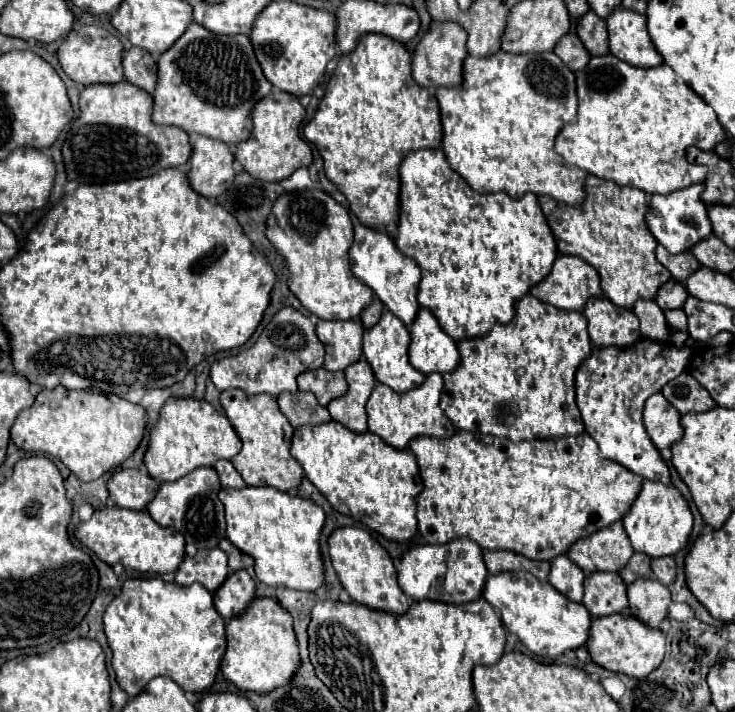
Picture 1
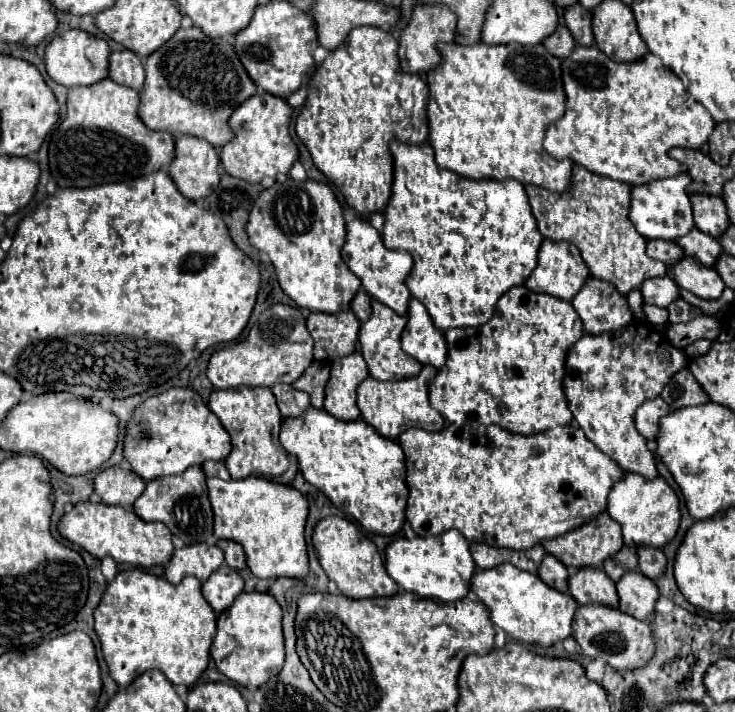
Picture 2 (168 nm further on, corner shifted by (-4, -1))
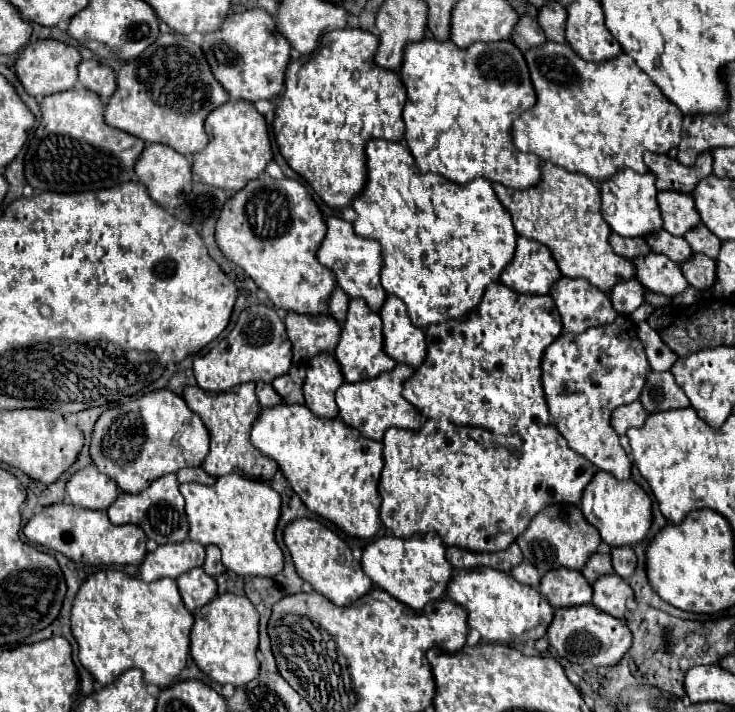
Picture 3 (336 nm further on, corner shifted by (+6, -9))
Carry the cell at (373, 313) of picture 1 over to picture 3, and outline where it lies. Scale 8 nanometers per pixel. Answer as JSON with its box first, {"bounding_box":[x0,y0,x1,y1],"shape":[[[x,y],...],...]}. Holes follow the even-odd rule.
{"bounding_box":[329,288,349,324],"shape":[[[335,288],[331,294],[331,304],[329,304],[329,314],[333,314],[333,318],[343,324],[347,318],[347,308],[349,308],[349,296],[341,290]]]}

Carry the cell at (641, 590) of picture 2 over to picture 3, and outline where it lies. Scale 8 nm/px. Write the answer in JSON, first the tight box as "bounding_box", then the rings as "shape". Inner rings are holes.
{"bounding_box":[593,574,635,620],"shape":[[[617,574],[601,576],[593,584],[593,606],[619,620],[625,620],[629,598],[635,598],[633,588],[623,578],[617,578]]]}

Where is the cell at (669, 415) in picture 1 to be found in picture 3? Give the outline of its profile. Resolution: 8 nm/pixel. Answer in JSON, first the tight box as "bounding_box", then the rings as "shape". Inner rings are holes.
{"bounding_box":[611,400,649,438],"shape":[[[635,400],[635,402],[627,404],[627,406],[619,406],[619,408],[613,412],[613,416],[611,416],[611,424],[613,424],[615,432],[617,432],[621,438],[625,438],[627,430],[629,430],[629,428],[641,428],[641,426],[645,424],[647,416],[649,416],[649,414],[647,414],[645,408],[641,406],[641,402]]]}

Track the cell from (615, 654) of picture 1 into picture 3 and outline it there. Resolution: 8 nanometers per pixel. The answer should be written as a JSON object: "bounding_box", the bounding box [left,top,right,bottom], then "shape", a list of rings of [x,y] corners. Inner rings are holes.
{"bounding_box":[547,604,633,668],"shape":[[[593,604],[555,610],[555,618],[547,630],[547,638],[561,658],[577,664],[605,666],[605,668],[619,664],[619,660],[627,654],[627,650],[633,644],[631,630],[625,626],[625,622],[597,610]]]}

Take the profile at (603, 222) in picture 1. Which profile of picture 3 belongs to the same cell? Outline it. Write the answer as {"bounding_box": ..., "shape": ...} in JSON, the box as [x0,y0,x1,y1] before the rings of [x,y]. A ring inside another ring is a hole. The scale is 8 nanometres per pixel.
{"bounding_box":[493,162,635,294],"shape":[[[543,162],[543,178],[529,190],[509,190],[493,184],[499,200],[511,212],[519,236],[541,242],[553,252],[557,266],[567,278],[587,278],[593,286],[609,294],[617,282],[635,278],[633,262],[613,252],[609,244],[609,224],[601,218],[601,190],[585,174],[569,174],[561,166]]]}

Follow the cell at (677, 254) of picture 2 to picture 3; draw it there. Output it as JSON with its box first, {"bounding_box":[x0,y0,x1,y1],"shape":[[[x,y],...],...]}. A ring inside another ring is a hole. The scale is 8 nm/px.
{"bounding_box":[611,234,651,260],"shape":[[[611,234],[611,246],[613,250],[617,250],[619,256],[627,258],[627,260],[635,260],[639,256],[647,256],[651,254],[651,246],[645,242],[645,238],[621,238],[619,234]]]}

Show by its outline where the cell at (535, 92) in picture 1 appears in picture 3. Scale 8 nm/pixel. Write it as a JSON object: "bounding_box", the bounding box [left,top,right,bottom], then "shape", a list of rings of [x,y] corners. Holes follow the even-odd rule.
{"bounding_box":[401,38,541,190],"shape":[[[425,38],[405,48],[401,78],[407,88],[407,102],[403,108],[405,140],[421,172],[435,172],[443,178],[465,184],[473,178],[489,178],[515,190],[527,190],[541,178],[541,160],[533,154],[521,154],[513,146],[513,120],[533,108],[537,102],[533,82],[525,56],[513,42],[477,42],[469,48],[457,48],[453,42],[435,42]]]}

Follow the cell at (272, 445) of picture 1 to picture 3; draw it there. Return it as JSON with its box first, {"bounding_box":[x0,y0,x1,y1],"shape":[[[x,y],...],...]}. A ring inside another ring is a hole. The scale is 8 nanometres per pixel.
{"bounding_box":[183,382,279,482],"shape":[[[253,382],[235,386],[221,394],[211,394],[197,386],[189,386],[183,390],[183,398],[189,404],[189,408],[195,414],[199,414],[199,418],[203,420],[203,424],[207,426],[209,436],[211,436],[211,450],[201,466],[207,474],[211,474],[215,478],[225,476],[225,474],[241,474],[245,478],[263,480],[263,482],[269,482],[275,476],[275,472],[279,470],[277,462],[273,458],[263,456],[249,440],[251,426],[253,426],[253,422],[257,422],[257,416],[261,412],[261,404],[257,402]]]}

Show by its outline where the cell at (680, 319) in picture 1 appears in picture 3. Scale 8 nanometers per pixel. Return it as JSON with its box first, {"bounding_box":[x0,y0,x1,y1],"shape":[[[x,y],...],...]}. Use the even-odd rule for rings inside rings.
{"bounding_box":[551,276,619,334],"shape":[[[563,276],[553,286],[551,296],[561,314],[563,330],[569,334],[581,334],[587,328],[615,322],[619,316],[617,310],[613,310],[609,296],[585,282],[585,278]]]}

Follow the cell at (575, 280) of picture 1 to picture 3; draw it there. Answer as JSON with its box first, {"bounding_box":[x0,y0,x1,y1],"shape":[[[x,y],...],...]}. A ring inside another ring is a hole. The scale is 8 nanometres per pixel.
{"bounding_box":[501,236,561,294],"shape":[[[521,236],[513,262],[501,274],[501,282],[519,294],[549,294],[559,278],[561,270],[557,270],[549,248]]]}

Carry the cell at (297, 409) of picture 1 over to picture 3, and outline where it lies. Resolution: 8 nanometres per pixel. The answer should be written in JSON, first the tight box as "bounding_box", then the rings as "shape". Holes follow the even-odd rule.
{"bounding_box":[257,382,283,408],"shape":[[[257,382],[257,398],[259,398],[263,408],[271,408],[271,406],[283,404],[283,398],[273,390],[271,384],[265,384],[265,382]]]}

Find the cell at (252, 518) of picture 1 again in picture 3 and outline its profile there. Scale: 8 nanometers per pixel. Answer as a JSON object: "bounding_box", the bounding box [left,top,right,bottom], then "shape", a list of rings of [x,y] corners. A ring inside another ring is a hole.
{"bounding_box":[181,474,285,578],"shape":[[[227,474],[217,478],[213,486],[181,484],[181,494],[185,496],[185,512],[191,524],[189,538],[203,546],[219,546],[225,568],[239,576],[273,578],[273,574],[281,572],[285,558],[275,540],[281,516],[281,496],[267,482]]]}

